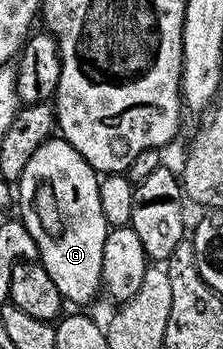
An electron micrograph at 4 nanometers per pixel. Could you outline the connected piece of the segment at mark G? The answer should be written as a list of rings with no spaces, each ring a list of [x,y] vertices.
[[[51,136],[36,152],[28,164],[24,164],[24,172],[16,183],[16,210],[20,213],[20,221],[32,236],[38,249],[37,261],[52,276],[56,288],[60,288],[63,299],[70,302],[90,302],[94,293],[99,293],[102,285],[102,261],[104,260],[104,244],[108,227],[104,208],[100,208],[99,175],[90,167],[88,160],[72,148],[61,136]]]

